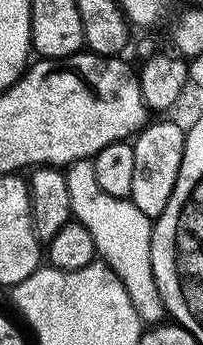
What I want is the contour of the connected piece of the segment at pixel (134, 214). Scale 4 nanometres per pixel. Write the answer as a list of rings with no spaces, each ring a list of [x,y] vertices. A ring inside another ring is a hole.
[[[78,161],[69,166],[65,177],[71,214],[88,230],[97,256],[122,280],[128,291],[128,299],[132,299],[132,307],[136,307],[143,323],[150,327],[159,324],[167,316],[167,311],[156,287],[156,279],[152,275],[151,218],[145,217],[130,200],[102,193],[99,184],[96,183],[94,168],[87,161]]]

